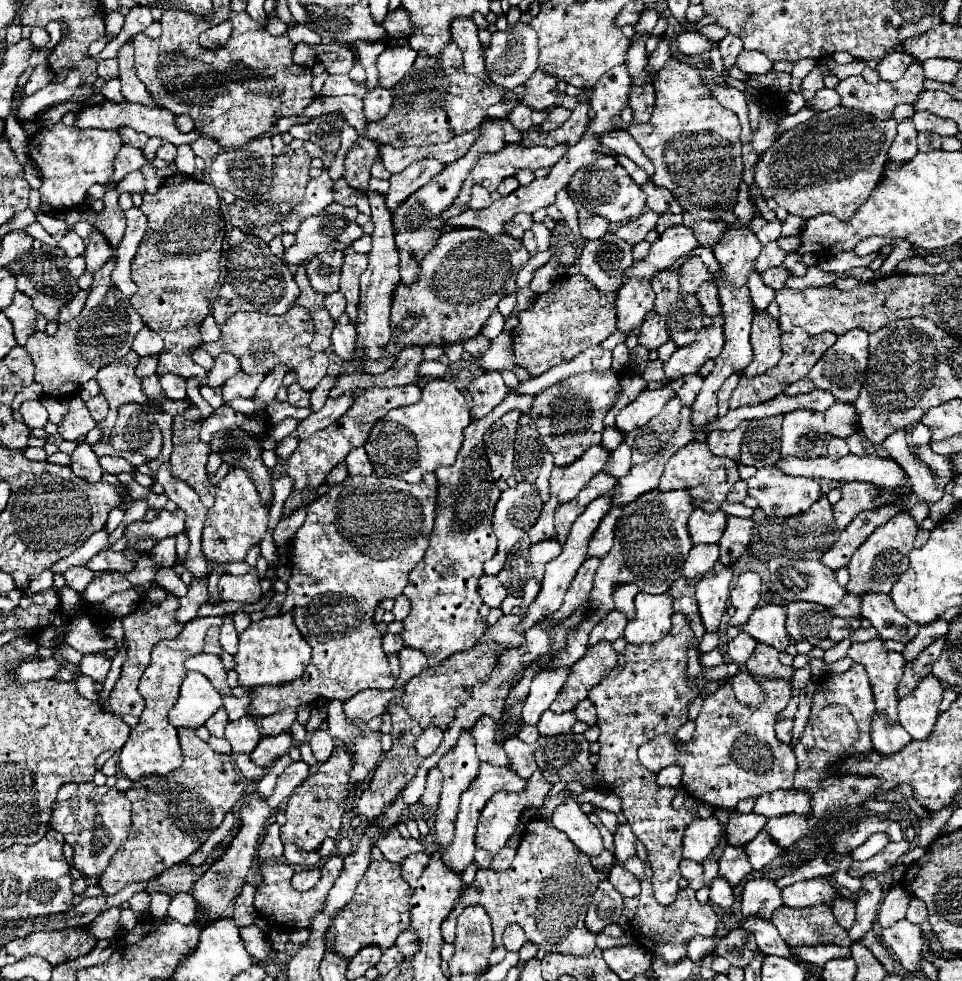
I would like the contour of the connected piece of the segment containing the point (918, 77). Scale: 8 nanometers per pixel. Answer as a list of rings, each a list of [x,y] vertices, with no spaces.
[[[915,62],[913,66],[907,68],[907,72],[903,74],[901,80],[897,82],[879,82],[879,84],[867,84],[861,76],[849,76],[845,80],[839,82],[839,86],[835,88],[841,96],[841,104],[847,106],[847,108],[857,108],[857,110],[863,110],[871,116],[877,116],[881,120],[887,120],[891,118],[891,112],[897,104],[901,102],[907,102],[907,104],[913,104],[917,100],[917,94],[923,90],[923,68],[919,62]]]

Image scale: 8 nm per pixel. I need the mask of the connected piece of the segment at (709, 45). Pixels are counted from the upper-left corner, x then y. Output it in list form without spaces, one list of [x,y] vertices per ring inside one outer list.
[[[685,30],[685,32],[675,36],[675,48],[681,54],[685,54],[685,56],[703,56],[703,54],[709,54],[713,50],[713,46],[715,46],[715,42],[707,40],[707,36],[697,32],[697,30],[695,32]]]

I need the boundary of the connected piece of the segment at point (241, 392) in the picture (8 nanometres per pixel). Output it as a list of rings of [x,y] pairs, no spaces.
[[[239,374],[229,378],[223,384],[223,402],[229,402],[233,398],[251,398],[257,386],[261,384],[261,380],[263,380],[263,374],[253,374],[253,376]]]

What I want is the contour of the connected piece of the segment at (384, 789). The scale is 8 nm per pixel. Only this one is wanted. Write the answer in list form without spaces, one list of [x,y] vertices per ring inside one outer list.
[[[391,704],[387,710],[391,712],[391,720],[393,720],[393,730],[391,730],[393,746],[389,752],[385,752],[383,760],[377,764],[373,778],[367,780],[363,794],[359,796],[359,802],[357,802],[357,814],[365,818],[369,824],[375,824],[375,820],[379,820],[379,816],[383,814],[383,808],[391,804],[391,800],[395,800],[399,792],[403,792],[405,784],[409,784],[415,778],[415,770],[419,770],[419,764],[423,762],[423,758],[415,752],[415,746],[413,746],[423,732],[421,726],[415,724],[415,720],[407,716],[407,712],[399,704]]]

